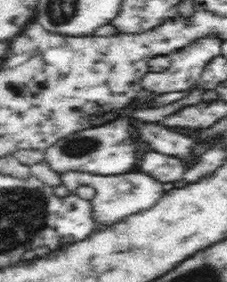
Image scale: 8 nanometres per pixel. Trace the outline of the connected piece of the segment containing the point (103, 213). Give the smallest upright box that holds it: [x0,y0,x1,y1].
[75,170,166,227]

